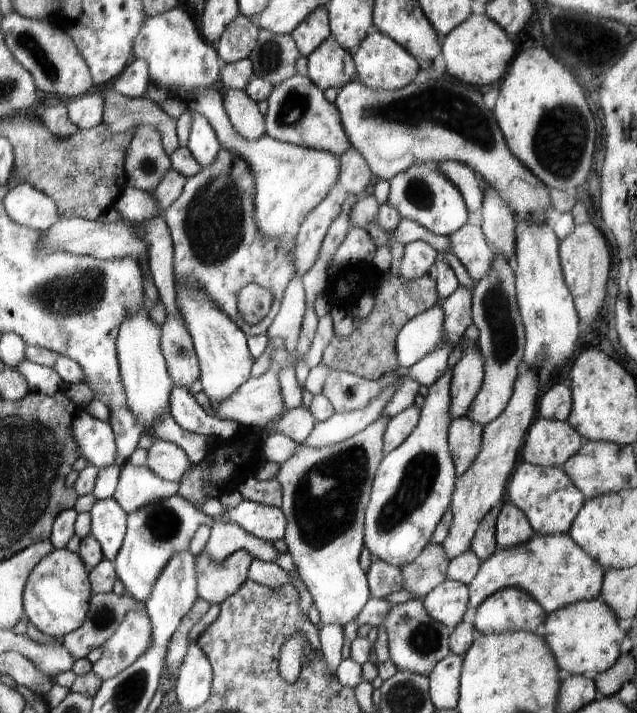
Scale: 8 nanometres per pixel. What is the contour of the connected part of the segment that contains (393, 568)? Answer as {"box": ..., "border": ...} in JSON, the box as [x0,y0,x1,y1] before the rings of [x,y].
{"box":[366,558,402,599],"border":[[[372,558],[370,570],[366,574],[372,598],[384,599],[388,594],[402,590],[401,573],[396,565],[390,565]]]}

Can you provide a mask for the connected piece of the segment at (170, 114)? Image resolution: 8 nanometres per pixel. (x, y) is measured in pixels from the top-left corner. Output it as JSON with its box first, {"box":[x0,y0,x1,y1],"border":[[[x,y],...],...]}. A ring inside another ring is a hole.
{"box":[103,88,179,155],"border":[[[113,88],[104,90],[103,98],[103,122],[113,133],[126,131],[134,124],[151,125],[160,134],[168,155],[179,148],[176,109],[158,106],[145,96],[136,99],[122,96]]]}

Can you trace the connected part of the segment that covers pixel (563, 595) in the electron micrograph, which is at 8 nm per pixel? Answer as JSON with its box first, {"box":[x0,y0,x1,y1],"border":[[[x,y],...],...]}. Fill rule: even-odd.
{"box":[467,534,606,614],"border":[[[569,534],[531,537],[522,545],[500,548],[480,564],[478,573],[467,585],[469,611],[475,612],[486,598],[504,588],[524,590],[545,614],[565,608],[579,601],[599,599],[606,569],[589,558]]]}

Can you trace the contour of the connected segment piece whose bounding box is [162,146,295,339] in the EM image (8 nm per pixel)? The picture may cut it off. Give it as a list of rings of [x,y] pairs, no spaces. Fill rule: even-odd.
[[[221,146],[212,165],[201,166],[201,170],[194,174],[194,177],[188,178],[180,197],[174,200],[174,203],[170,204],[162,214],[173,245],[173,274],[176,288],[178,288],[178,283],[199,287],[207,295],[207,298],[240,328],[246,339],[250,336],[267,335],[270,324],[280,310],[284,292],[289,286],[290,280],[294,278],[295,272],[293,254],[295,238],[267,237],[262,233],[255,220],[254,200],[255,177],[253,172],[250,171],[248,164],[240,155]],[[251,283],[258,284],[273,292],[273,302],[269,314],[258,325],[248,325],[240,317],[237,310],[238,292]]]

